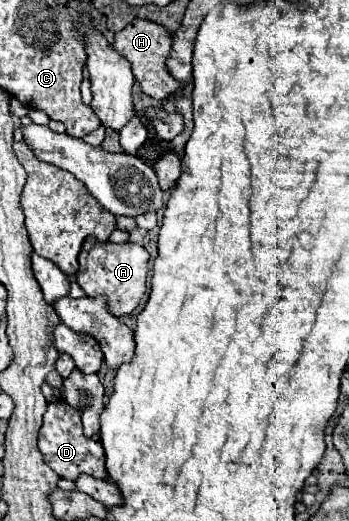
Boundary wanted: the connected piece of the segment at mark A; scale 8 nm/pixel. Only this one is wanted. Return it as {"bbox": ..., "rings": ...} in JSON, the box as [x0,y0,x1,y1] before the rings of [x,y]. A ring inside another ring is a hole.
{"bbox":[77,237,149,317],"rings":[[[87,237],[83,249],[79,253],[79,271],[77,283],[85,291],[87,297],[103,295],[107,297],[107,309],[115,317],[129,315],[135,311],[139,301],[145,295],[145,281],[147,281],[147,261],[149,253],[135,243],[99,243],[95,237]]]}

